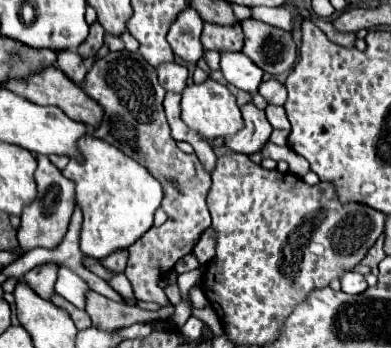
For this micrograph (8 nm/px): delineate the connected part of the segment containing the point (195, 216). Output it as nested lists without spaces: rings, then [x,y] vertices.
[[[119,50],[99,58],[87,72],[83,82],[85,92],[105,108],[103,116],[103,140],[117,146],[137,162],[149,168],[149,172],[163,184],[165,198],[161,208],[169,216],[163,226],[153,226],[133,246],[129,246],[129,262],[125,276],[129,278],[137,300],[155,302],[167,306],[159,280],[173,270],[173,264],[189,254],[197,244],[203,230],[211,226],[211,216],[205,204],[205,196],[211,186],[211,176],[201,166],[195,154],[185,154],[177,148],[169,134],[169,124],[163,114],[165,90],[157,80],[157,70],[149,66],[137,52]]]

